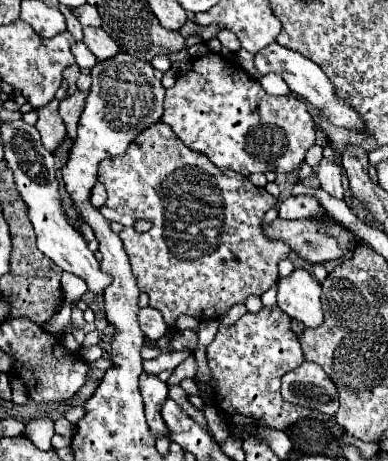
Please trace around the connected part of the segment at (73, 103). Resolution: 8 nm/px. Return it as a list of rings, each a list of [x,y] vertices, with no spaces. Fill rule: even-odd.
[[[75,91],[71,97],[65,97],[59,105],[59,115],[67,127],[67,135],[73,139],[75,137],[75,131],[77,131],[77,125],[79,125],[79,119],[81,119],[81,113],[83,113],[83,107],[85,107],[85,97],[87,93],[81,93],[81,91]]]

